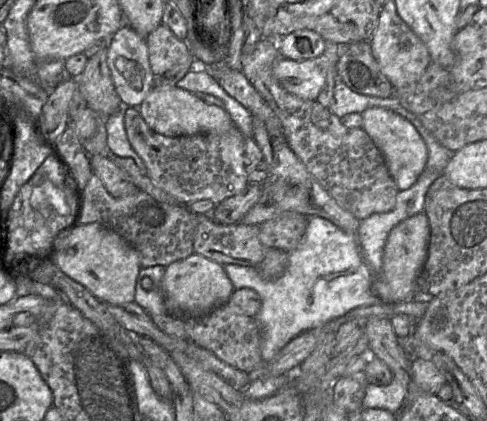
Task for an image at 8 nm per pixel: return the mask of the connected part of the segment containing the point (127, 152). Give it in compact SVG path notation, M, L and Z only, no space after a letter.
M121 106L121 109L106 118L107 146L114 155L132 159L141 174L148 176L145 164L128 141L124 128L124 111L125 107Z

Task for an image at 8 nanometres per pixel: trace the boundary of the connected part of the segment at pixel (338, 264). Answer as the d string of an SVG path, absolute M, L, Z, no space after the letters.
M308 216L308 226L302 243L288 252L288 264L283 275L275 280L266 280L256 267L228 264L224 271L234 290L249 288L261 298L262 304L255 319L261 330L260 350L264 363L274 360L277 354L302 332L315 329L351 313L354 307L368 306L381 302L372 292L372 278L368 264L365 262L357 236L347 233L320 216Z

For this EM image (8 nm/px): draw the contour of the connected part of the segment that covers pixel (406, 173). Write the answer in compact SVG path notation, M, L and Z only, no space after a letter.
M368 108L361 113L361 117L362 129L383 155L397 188L400 191L410 188L426 168L428 160L427 147L415 127L404 117L386 108Z

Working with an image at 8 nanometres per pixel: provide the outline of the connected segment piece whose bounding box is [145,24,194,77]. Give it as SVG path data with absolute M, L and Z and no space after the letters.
M164 24L145 37L149 64L154 76L162 76L178 64L193 61L192 52L185 40L178 39Z

